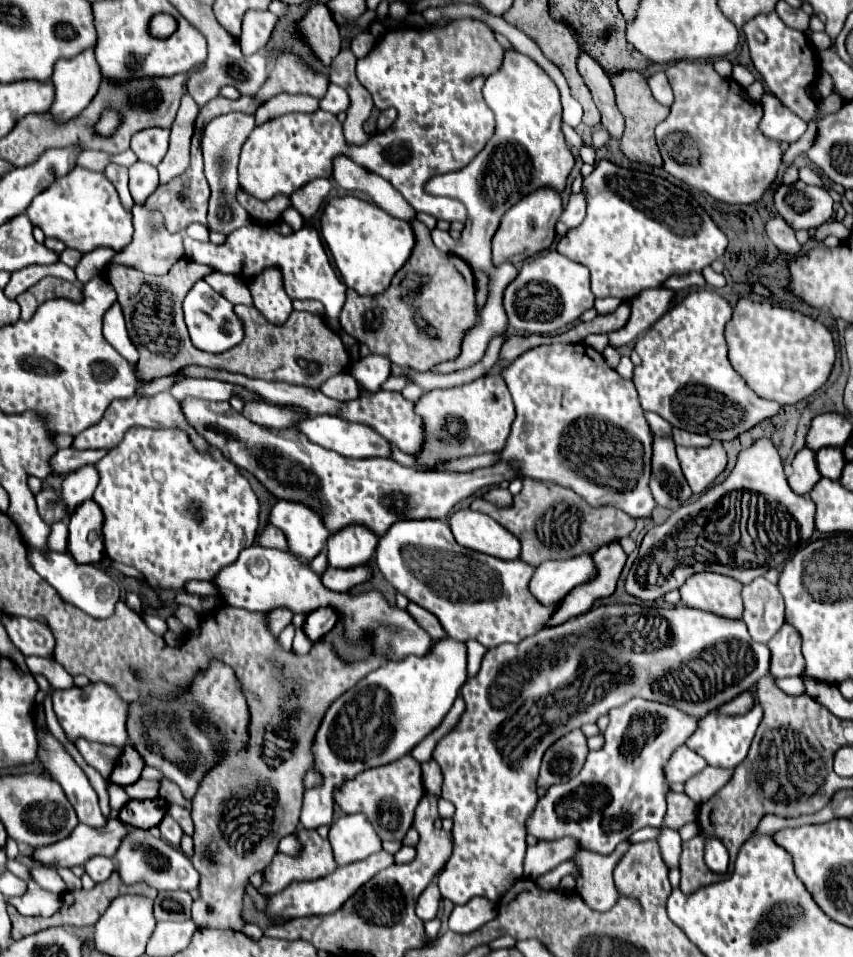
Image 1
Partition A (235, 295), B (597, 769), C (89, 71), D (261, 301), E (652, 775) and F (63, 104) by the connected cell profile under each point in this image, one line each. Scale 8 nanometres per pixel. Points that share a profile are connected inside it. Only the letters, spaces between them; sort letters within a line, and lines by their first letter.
A
B E
C F
D

